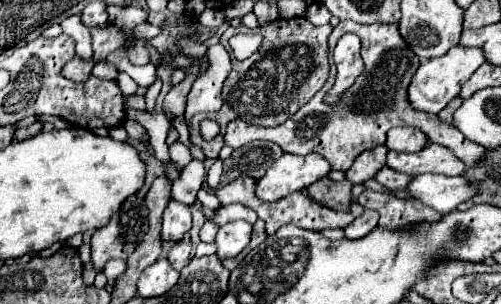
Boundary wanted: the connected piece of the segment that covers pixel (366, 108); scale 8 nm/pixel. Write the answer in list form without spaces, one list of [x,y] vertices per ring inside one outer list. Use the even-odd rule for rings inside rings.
[[[341,21],[329,35],[328,46],[331,64],[329,79],[323,85],[323,89],[317,93],[317,97],[313,97],[313,101],[309,101],[309,105],[303,105],[293,117],[289,117],[289,121],[285,121],[283,125],[277,125],[277,127],[255,127],[241,119],[235,119],[227,125],[225,145],[237,149],[237,147],[247,145],[249,141],[267,139],[267,141],[277,143],[287,153],[297,153],[297,155],[321,153],[331,163],[333,169],[347,171],[359,153],[363,153],[365,149],[383,145],[385,135],[391,127],[413,125],[413,127],[419,127],[433,143],[449,147],[465,165],[473,165],[477,159],[483,157],[483,153],[485,153],[483,145],[477,145],[477,143],[465,139],[457,127],[441,121],[437,115],[413,109],[411,103],[407,101],[409,83],[413,79],[413,73],[419,69],[421,61],[409,49],[409,45],[405,45],[395,23],[393,25],[377,25],[377,23],[359,25],[353,21]],[[349,31],[357,33],[361,39],[361,57],[365,63],[365,71],[361,77],[357,77],[355,85],[349,87],[339,97],[339,101],[335,105],[329,105],[329,103],[325,103],[325,95],[331,91],[337,73],[335,64],[332,62],[333,50],[339,37]]]

